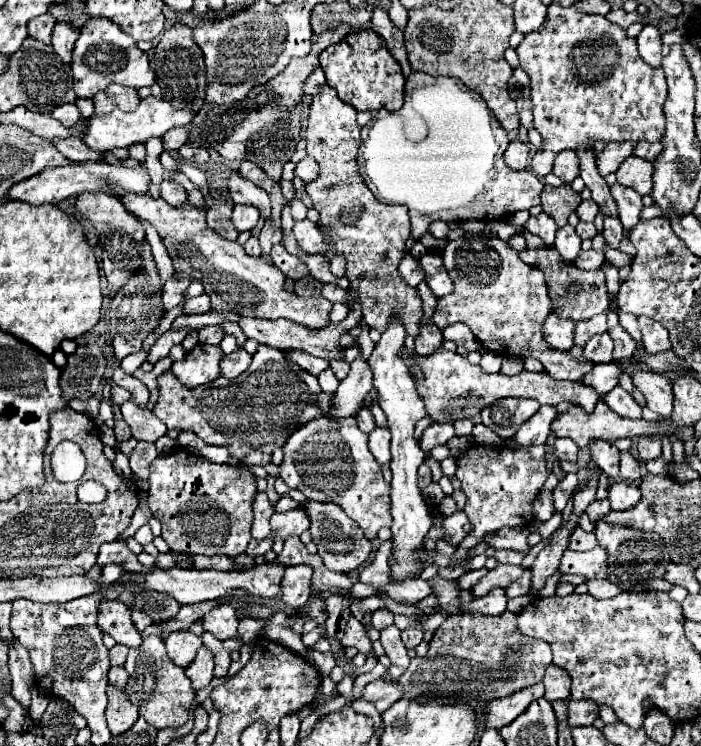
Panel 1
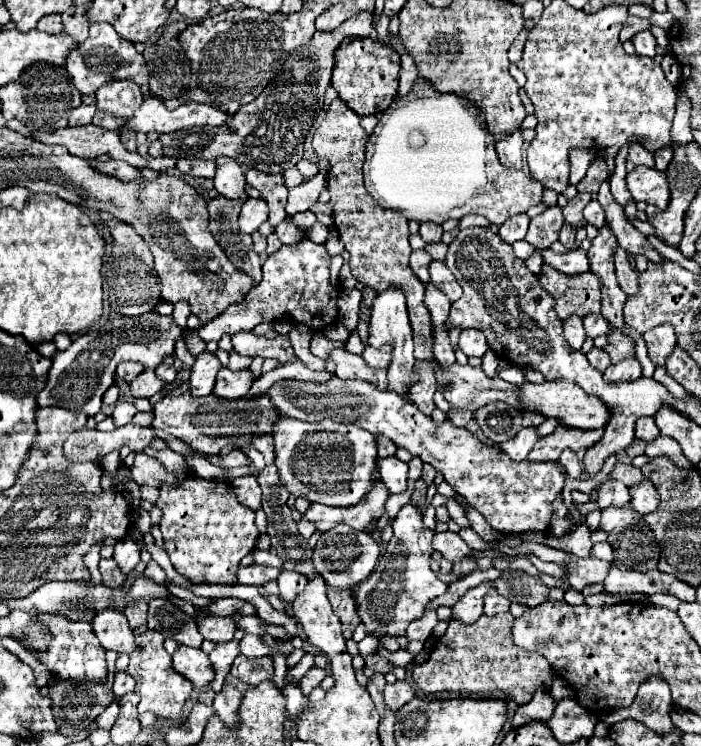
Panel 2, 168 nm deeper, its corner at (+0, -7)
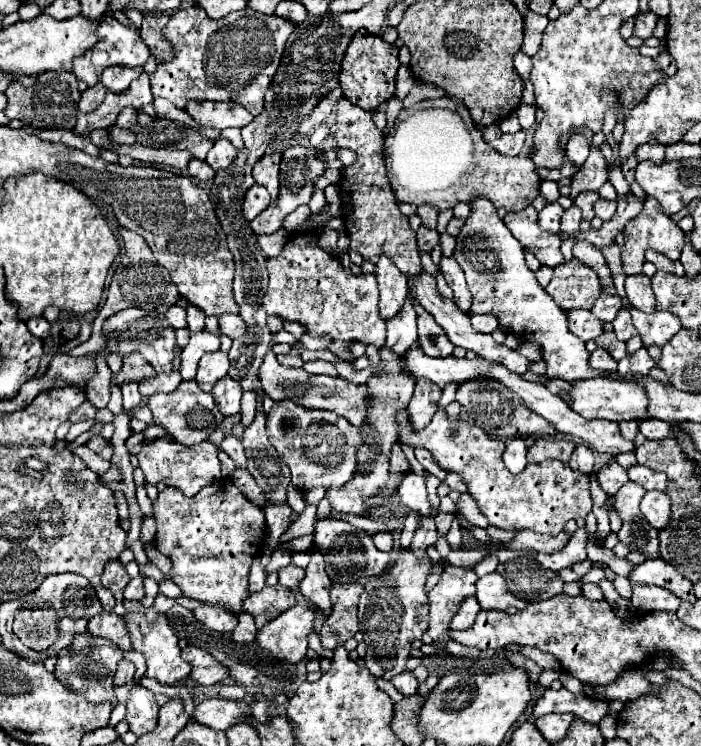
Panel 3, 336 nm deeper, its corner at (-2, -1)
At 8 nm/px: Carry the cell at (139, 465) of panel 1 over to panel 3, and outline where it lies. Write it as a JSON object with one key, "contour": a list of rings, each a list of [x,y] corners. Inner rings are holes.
{"contour":[[[156,439],[138,453],[138,461],[140,461],[140,469],[144,471],[146,483],[150,485],[166,483],[170,487],[180,489],[188,497],[196,495],[204,485],[210,485],[212,481],[220,479],[218,449],[208,441],[196,445],[194,449],[184,449],[178,443],[172,443],[168,439]]]}

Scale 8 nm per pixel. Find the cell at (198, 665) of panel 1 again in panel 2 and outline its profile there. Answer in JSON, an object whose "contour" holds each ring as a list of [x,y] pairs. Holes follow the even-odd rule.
{"contour":[[[238,629],[232,637],[232,641],[228,643],[220,643],[212,653],[210,653],[210,661],[214,663],[214,671],[216,671],[216,677],[214,677],[214,683],[210,683],[212,691],[214,693],[220,693],[220,689],[224,687],[224,679],[226,675],[230,673],[230,667],[234,663],[234,659],[240,655],[240,647],[238,643],[242,641],[242,637],[246,635],[246,631]]]}

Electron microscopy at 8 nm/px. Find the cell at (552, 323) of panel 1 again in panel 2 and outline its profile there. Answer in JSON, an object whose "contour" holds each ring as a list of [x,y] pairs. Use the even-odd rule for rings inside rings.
{"contour":[[[574,315],[574,317],[564,321],[564,337],[566,337],[566,341],[570,343],[572,349],[580,349],[584,345],[586,331],[584,331],[584,325],[582,325],[582,317]]]}

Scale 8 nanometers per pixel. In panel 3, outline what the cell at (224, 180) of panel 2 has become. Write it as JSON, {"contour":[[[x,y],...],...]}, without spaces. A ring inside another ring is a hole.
{"contour":[[[216,139],[214,147],[208,151],[208,157],[206,157],[206,163],[214,169],[214,171],[222,171],[222,169],[228,169],[232,165],[232,161],[236,159],[238,151],[236,147],[228,141],[228,139]]]}

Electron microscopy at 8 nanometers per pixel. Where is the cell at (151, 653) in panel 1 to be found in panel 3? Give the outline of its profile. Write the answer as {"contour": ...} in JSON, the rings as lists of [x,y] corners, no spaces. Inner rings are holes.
{"contour":[[[152,607],[142,609],[138,613],[128,611],[124,621],[128,625],[134,649],[146,657],[146,677],[156,679],[162,685],[174,685],[174,683],[180,683],[182,679],[186,679],[190,675],[190,663],[180,657],[178,637],[172,633],[172,629],[170,629],[170,625],[162,613],[156,613]]]}

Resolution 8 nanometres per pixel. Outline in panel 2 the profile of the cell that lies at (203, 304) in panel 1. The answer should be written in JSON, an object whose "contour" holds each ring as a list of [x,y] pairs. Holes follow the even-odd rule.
{"contour":[[[156,311],[124,317],[112,315],[106,321],[98,321],[86,333],[78,335],[66,351],[52,355],[52,367],[44,389],[36,395],[38,407],[66,407],[70,411],[86,411],[96,415],[102,407],[104,391],[114,383],[114,371],[122,361],[142,363],[146,369],[156,369],[166,357],[174,355],[174,341],[180,337],[180,327],[172,323],[172,317],[164,317]]]}

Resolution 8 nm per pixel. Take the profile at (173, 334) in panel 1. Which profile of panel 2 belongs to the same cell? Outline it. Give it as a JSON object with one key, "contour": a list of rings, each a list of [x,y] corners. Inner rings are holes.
{"contour":[[[304,239],[296,245],[284,245],[280,251],[276,251],[274,255],[270,255],[264,265],[262,265],[262,283],[258,287],[254,287],[252,291],[248,291],[242,299],[242,303],[234,303],[228,311],[224,311],[222,315],[218,315],[218,319],[212,319],[206,327],[196,329],[198,335],[208,343],[208,341],[220,341],[224,335],[234,335],[238,331],[248,331],[254,329],[258,323],[266,323],[266,321],[276,321],[276,319],[290,319],[294,323],[302,323],[306,327],[310,327],[312,331],[320,331],[324,327],[328,327],[330,323],[336,321],[338,317],[338,287],[330,281],[330,255],[326,251],[324,245],[316,245],[310,239]]]}

